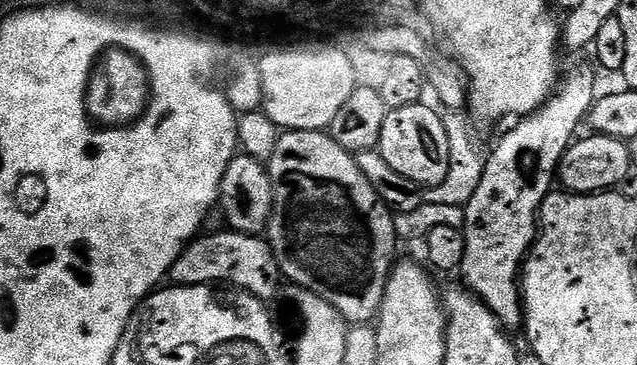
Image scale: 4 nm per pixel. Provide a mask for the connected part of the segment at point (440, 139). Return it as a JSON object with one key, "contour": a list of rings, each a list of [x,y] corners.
{"contour":[[[422,102],[392,109],[383,122],[379,145],[383,162],[387,162],[391,170],[403,174],[403,178],[411,178],[411,182],[421,185],[425,190],[439,186],[448,172],[447,130],[442,117],[436,116],[427,104]]]}

